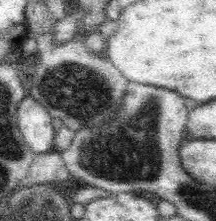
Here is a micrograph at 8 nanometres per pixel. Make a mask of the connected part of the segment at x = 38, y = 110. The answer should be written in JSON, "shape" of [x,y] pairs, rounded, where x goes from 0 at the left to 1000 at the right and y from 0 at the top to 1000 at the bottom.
{"shape":[[[139,430],[79,484],[79,566],[116,647],[167,697],[245,679],[255,579],[231,511]]]}

